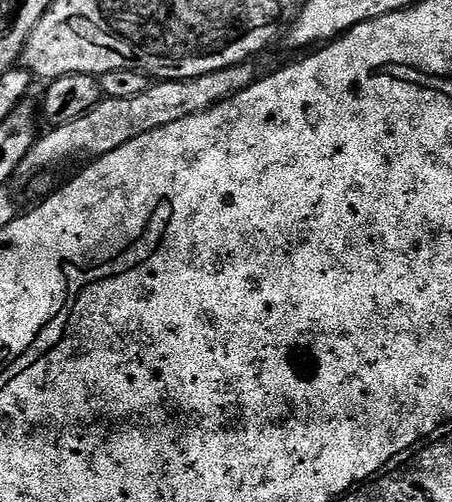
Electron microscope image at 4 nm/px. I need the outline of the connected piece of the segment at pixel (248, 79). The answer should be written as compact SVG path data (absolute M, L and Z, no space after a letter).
M254 60L242 61L236 65L225 67L221 71L213 71L209 75L194 77L188 81L159 81L152 83L137 99L100 100L81 119L73 119L64 125L48 128L47 134L40 136L27 158L19 164L18 180L27 181L54 165L63 165L74 157L94 159L104 157L109 151L117 151L117 147L125 147L137 135L145 135L154 129L165 127L169 123L177 123L177 119L185 119L189 115L197 115L206 109L212 109L222 101L228 101L233 95L245 91L259 80L261 70L255 66Z

